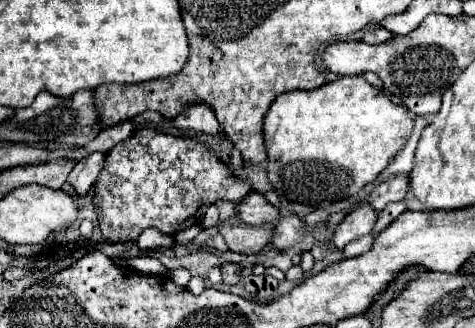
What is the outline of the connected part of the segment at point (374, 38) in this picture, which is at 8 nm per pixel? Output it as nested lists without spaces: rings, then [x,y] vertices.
[[[378,26],[378,28],[372,28],[372,30],[368,30],[368,32],[364,32],[364,42],[368,42],[368,44],[380,44],[380,42],[386,42],[388,38],[392,38],[392,32],[388,32],[386,28],[382,28],[382,26]]]

